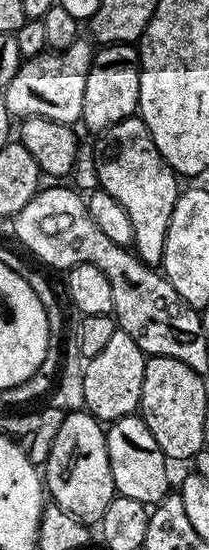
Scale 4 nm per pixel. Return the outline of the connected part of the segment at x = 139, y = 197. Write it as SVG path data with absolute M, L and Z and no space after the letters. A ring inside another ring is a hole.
M139 117L124 119L96 136L97 144L93 147L93 167L97 170L100 190L111 193L123 209L127 209L127 217L131 217L133 230L132 246L137 258L150 265L160 264L163 257L163 241L167 233L167 225L171 217L171 209L179 194L178 176L165 163L165 158L159 153L155 141L149 135L147 125Z

